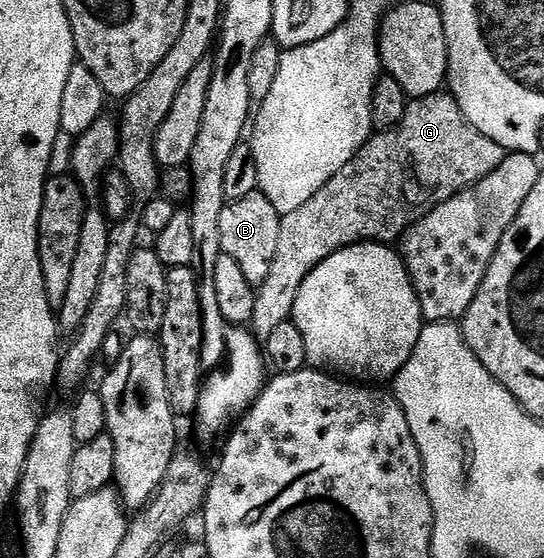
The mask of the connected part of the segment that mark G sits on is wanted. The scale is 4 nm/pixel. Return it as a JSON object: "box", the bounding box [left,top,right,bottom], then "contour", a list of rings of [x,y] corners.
{"box":[251,92,506,340],"contour":[[[438,92],[431,96],[412,99],[407,112],[403,112],[403,120],[399,120],[399,124],[395,128],[374,133],[373,137],[366,140],[363,144],[363,148],[359,148],[356,156],[351,160],[347,160],[347,164],[343,164],[343,168],[339,168],[339,172],[335,172],[335,176],[331,176],[331,180],[327,180],[327,184],[323,184],[323,188],[319,188],[319,192],[315,192],[315,196],[311,196],[311,200],[307,200],[307,204],[302,204],[300,208],[295,208],[295,212],[287,212],[281,215],[279,244],[275,244],[275,260],[271,260],[271,272],[267,272],[267,280],[263,280],[263,284],[256,287],[255,290],[255,312],[253,313],[253,321],[251,323],[253,337],[258,340],[264,340],[267,336],[271,336],[271,331],[278,324],[283,324],[292,319],[293,309],[295,308],[295,296],[299,292],[303,280],[320,262],[327,260],[327,256],[331,256],[348,246],[358,246],[360,242],[393,244],[398,240],[404,239],[405,231],[413,227],[420,218],[427,216],[435,208],[439,208],[439,204],[451,200],[458,192],[464,190],[465,187],[473,186],[479,180],[491,176],[491,172],[495,172],[495,168],[499,168],[499,164],[503,164],[506,153],[502,146],[495,144],[495,140],[487,140],[487,136],[483,136],[483,132],[479,132],[479,128],[472,126],[467,120],[467,116],[463,116],[463,112],[456,100],[453,99],[452,94]]]}

